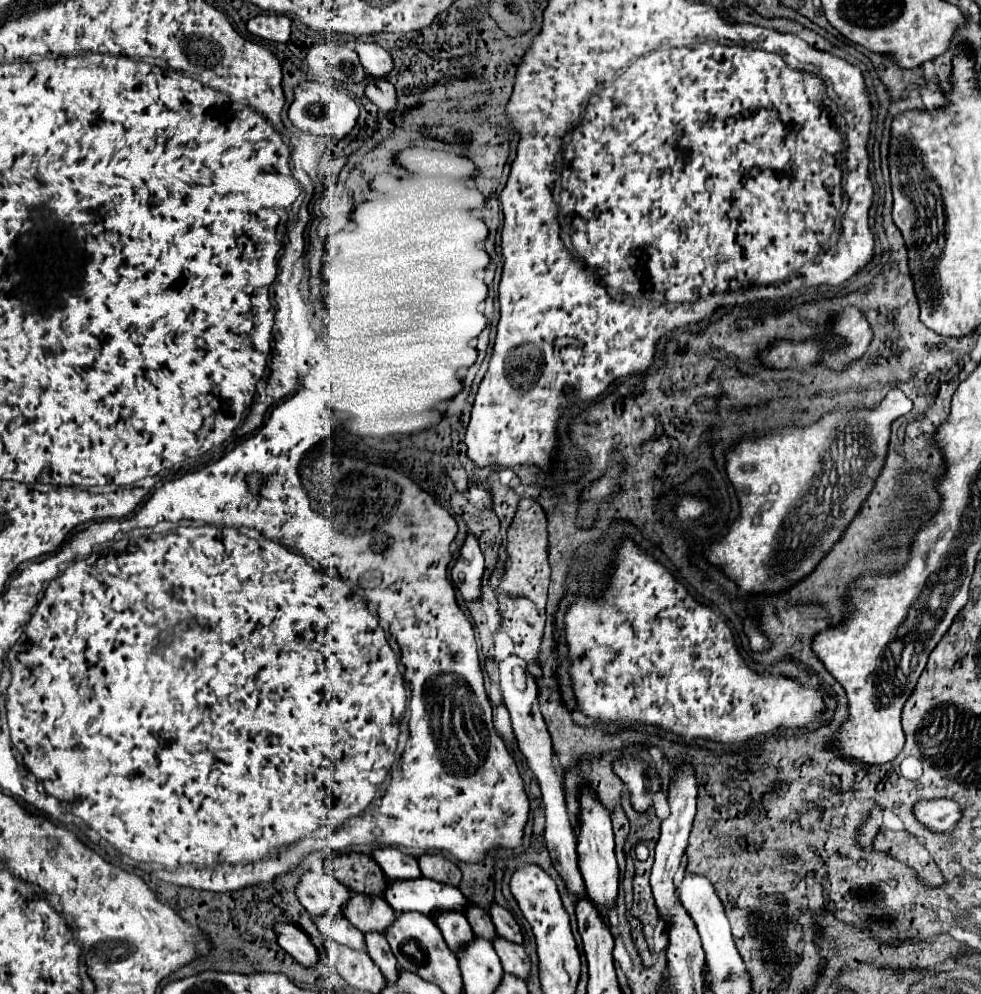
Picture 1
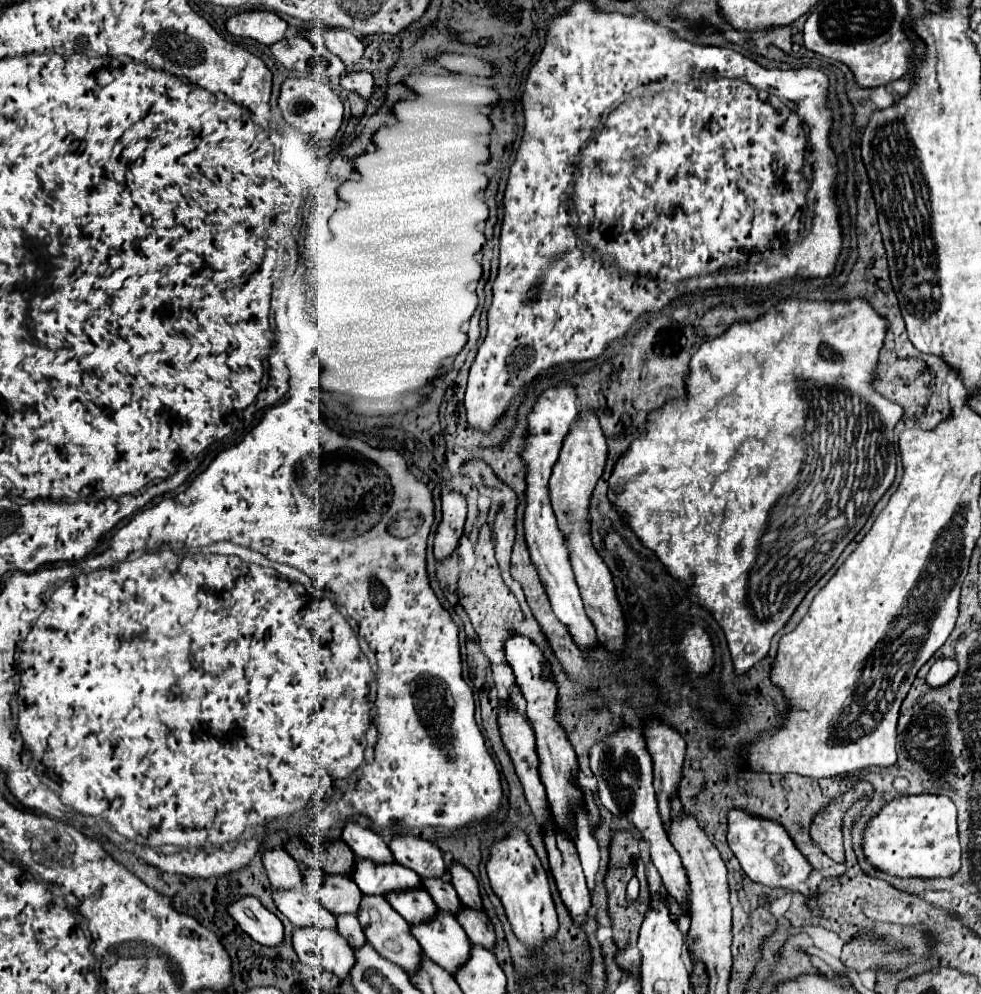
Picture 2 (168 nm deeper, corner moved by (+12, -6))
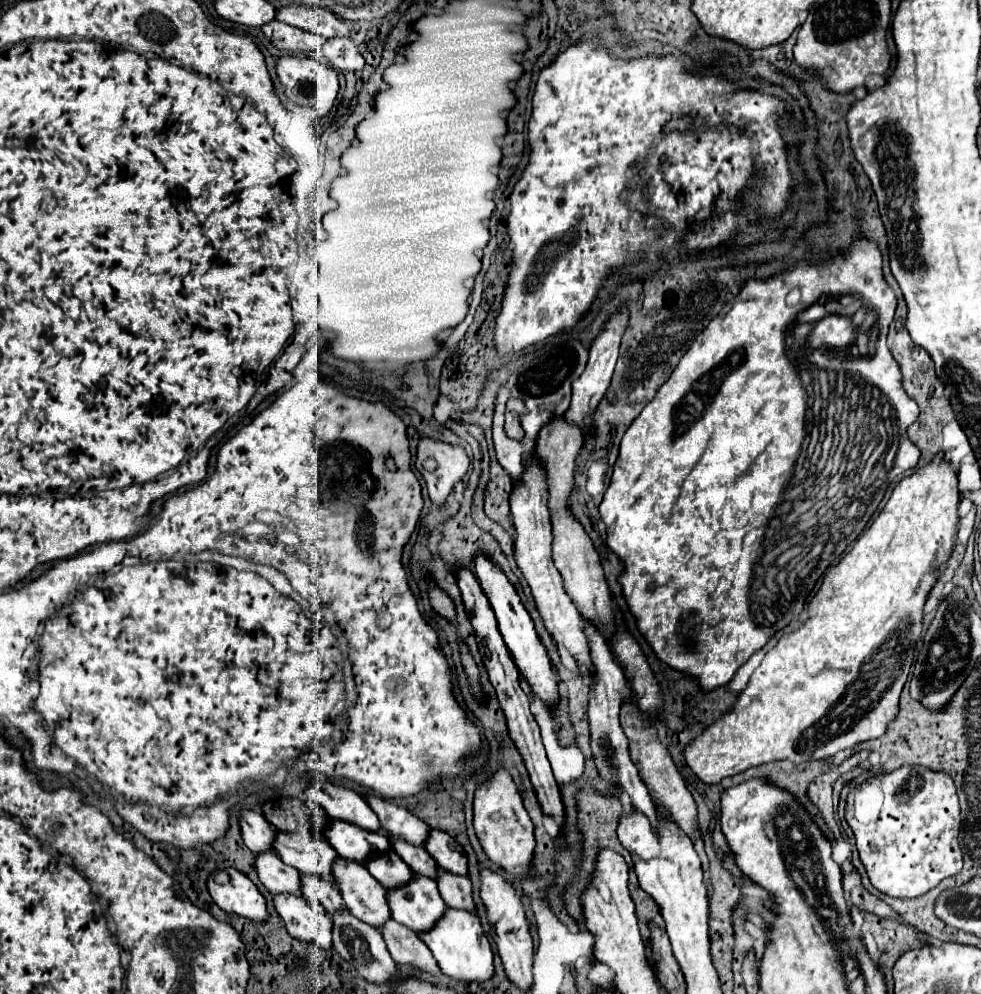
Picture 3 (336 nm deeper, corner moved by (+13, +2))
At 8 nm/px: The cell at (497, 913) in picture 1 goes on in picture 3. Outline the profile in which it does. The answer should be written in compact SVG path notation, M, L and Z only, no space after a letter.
M430 829L424 849L434 857L438 867L444 867L446 871L452 873L462 873L462 875L468 873L464 851L448 833L440 829Z

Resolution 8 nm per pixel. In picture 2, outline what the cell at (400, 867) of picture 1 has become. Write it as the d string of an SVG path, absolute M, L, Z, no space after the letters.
M347 823L343 829L343 841L353 849L359 859L367 859L373 863L393 863L393 855L387 843L371 829L365 829L357 823Z

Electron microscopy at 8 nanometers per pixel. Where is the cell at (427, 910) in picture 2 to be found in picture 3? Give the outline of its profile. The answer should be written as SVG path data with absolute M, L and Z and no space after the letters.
M394 851L376 853L376 855L368 857L368 861L364 865L370 871L370 875L376 877L386 889L400 887L402 883L408 883L408 879L412 879L412 875L414 875L412 869Z

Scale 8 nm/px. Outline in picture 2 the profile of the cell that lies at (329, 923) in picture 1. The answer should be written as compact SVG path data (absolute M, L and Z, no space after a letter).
M273 891L273 899L277 901L279 911L295 927L337 929L337 919L325 911L317 899L311 899L303 891Z

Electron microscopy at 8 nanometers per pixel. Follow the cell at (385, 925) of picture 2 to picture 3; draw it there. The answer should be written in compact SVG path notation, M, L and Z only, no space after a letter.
M336 857L332 861L332 877L346 907L360 921L380 929L390 919L388 903L384 899L386 889L368 875L368 869L362 863Z

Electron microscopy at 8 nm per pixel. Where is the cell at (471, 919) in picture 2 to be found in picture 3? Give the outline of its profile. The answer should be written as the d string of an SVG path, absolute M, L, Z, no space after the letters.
M438 867L436 883L438 883L440 897L444 899L444 903L448 903L448 907L468 909L468 911L476 913L476 907L472 901L472 885L466 875L454 875L454 873Z

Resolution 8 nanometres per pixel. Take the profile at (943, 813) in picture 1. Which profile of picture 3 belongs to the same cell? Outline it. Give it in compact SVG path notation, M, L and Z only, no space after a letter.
M904 765L896 771L868 777L860 787L854 787L848 793L846 821L854 831L860 861L866 867L870 883L884 895L914 899L928 893L940 881L956 875L962 869L962 849L958 843L960 803L956 785L944 771Z

